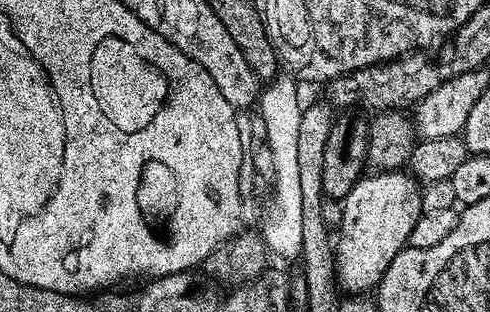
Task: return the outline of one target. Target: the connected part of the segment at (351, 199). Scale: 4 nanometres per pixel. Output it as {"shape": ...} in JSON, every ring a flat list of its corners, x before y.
{"shape":[[404,169,366,173,358,179,344,198,342,212,342,222,335,238,337,281,342,291,353,296,361,296,366,292,376,291,391,264,391,260,395,260,395,256,400,250,409,246,411,228,415,228,415,220,419,220,419,216,423,212,419,183,412,174]]}

